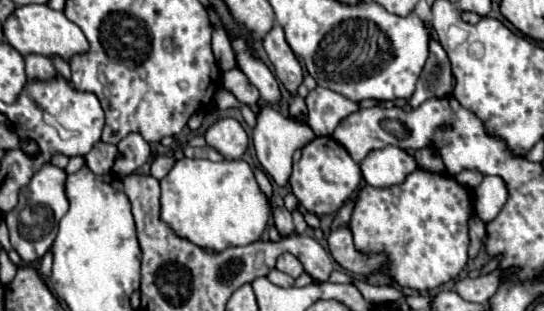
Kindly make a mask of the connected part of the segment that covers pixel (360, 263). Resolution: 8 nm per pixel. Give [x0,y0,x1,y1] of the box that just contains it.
[327,227,387,277]

